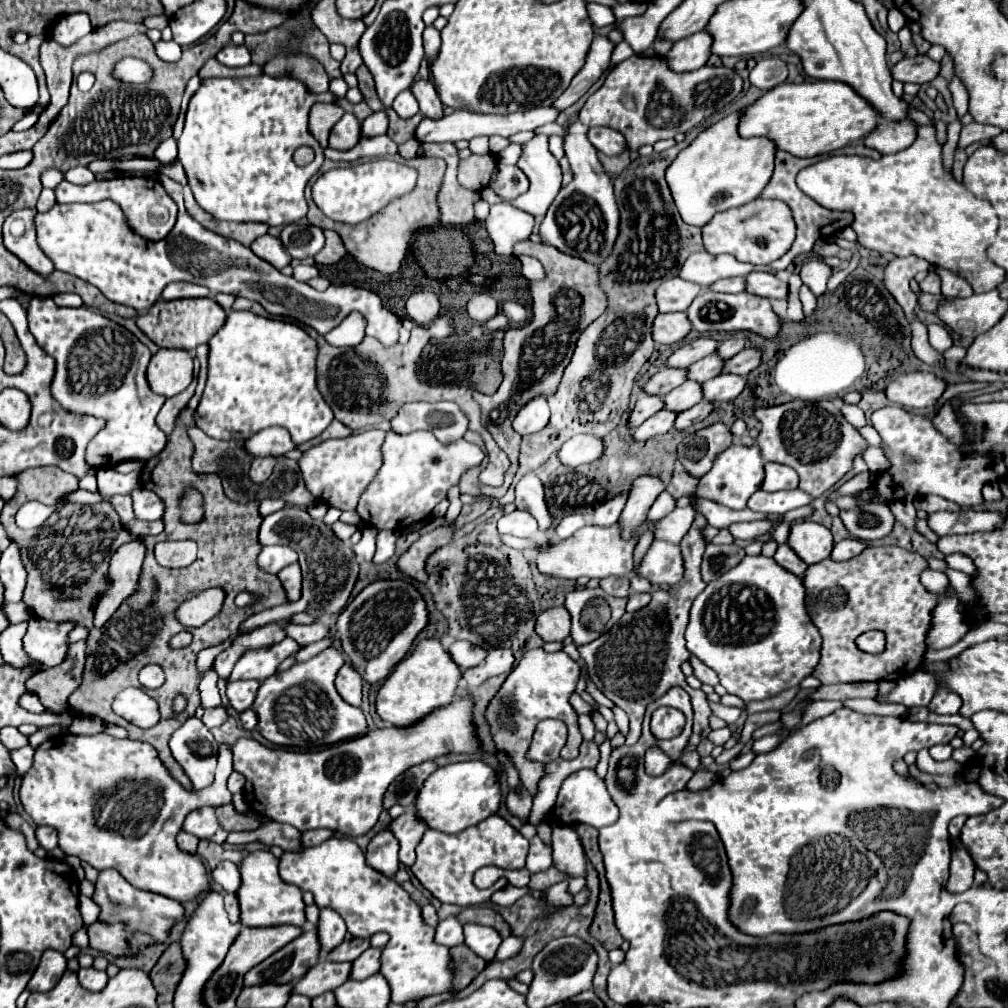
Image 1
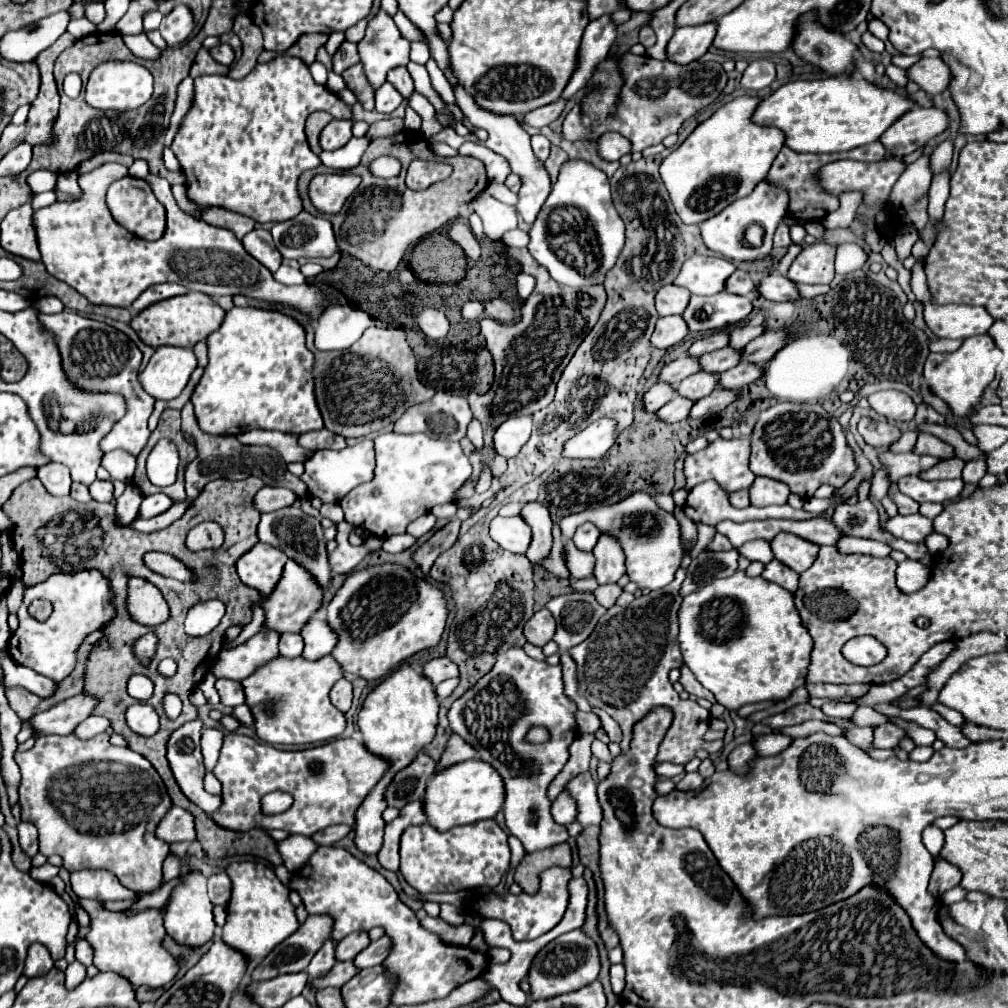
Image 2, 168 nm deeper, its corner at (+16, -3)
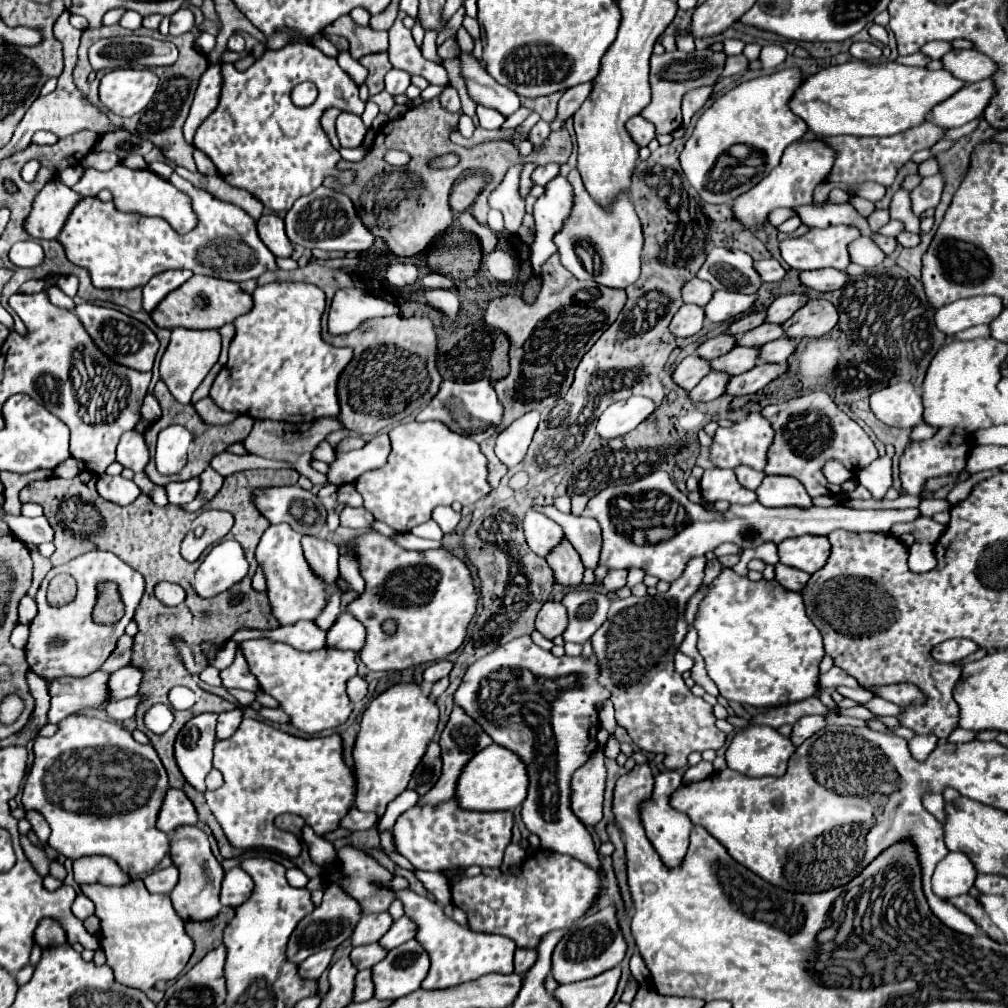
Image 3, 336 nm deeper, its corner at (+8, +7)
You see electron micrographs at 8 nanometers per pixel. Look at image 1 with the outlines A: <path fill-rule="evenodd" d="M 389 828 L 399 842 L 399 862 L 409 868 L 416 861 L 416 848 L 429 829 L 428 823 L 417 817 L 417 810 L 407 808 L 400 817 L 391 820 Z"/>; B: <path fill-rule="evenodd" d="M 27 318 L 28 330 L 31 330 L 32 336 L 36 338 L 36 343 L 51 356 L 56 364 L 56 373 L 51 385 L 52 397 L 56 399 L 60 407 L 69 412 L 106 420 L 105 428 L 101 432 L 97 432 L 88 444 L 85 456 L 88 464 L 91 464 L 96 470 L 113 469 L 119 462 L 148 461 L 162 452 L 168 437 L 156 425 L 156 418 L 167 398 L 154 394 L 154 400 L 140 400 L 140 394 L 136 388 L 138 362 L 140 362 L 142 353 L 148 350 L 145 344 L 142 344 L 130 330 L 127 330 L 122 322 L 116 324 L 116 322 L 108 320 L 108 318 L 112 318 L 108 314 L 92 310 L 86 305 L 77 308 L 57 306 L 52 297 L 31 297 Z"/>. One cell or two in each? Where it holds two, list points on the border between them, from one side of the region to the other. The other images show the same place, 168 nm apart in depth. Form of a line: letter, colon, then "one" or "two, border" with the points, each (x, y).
A: one
B: one

